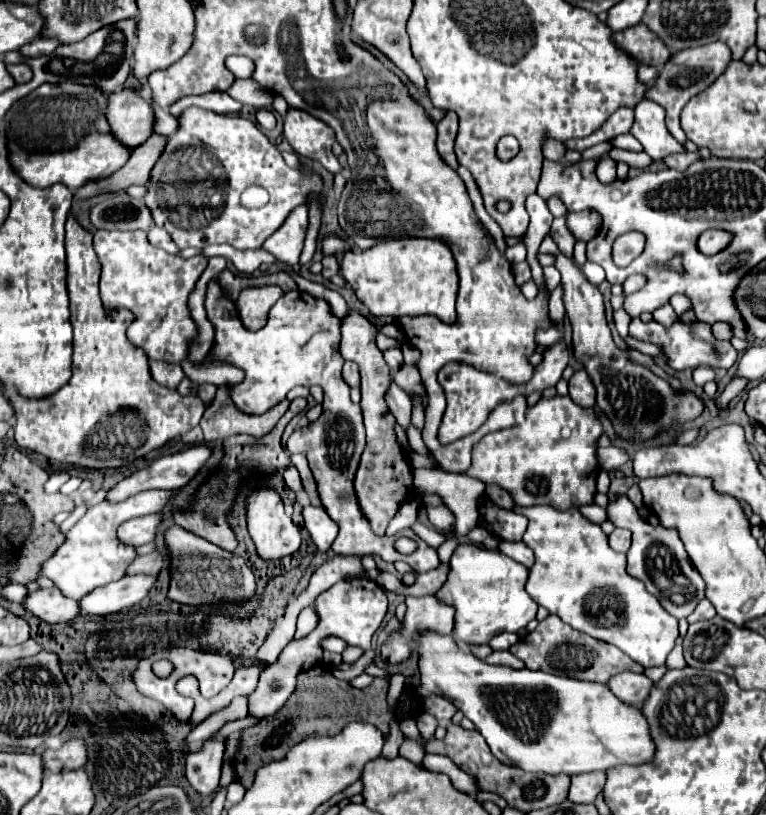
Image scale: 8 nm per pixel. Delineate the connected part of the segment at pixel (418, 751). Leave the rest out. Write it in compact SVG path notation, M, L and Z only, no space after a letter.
M404 740L402 746L400 746L400 756L414 762L414 764L420 764L422 758L424 758L424 746L416 744L412 740Z

